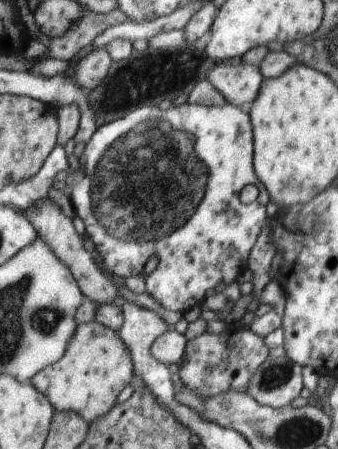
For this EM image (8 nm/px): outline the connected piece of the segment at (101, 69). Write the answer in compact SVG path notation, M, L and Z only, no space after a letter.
M107 49L90 51L88 55L78 60L75 84L87 92L96 89L108 75L112 58Z

